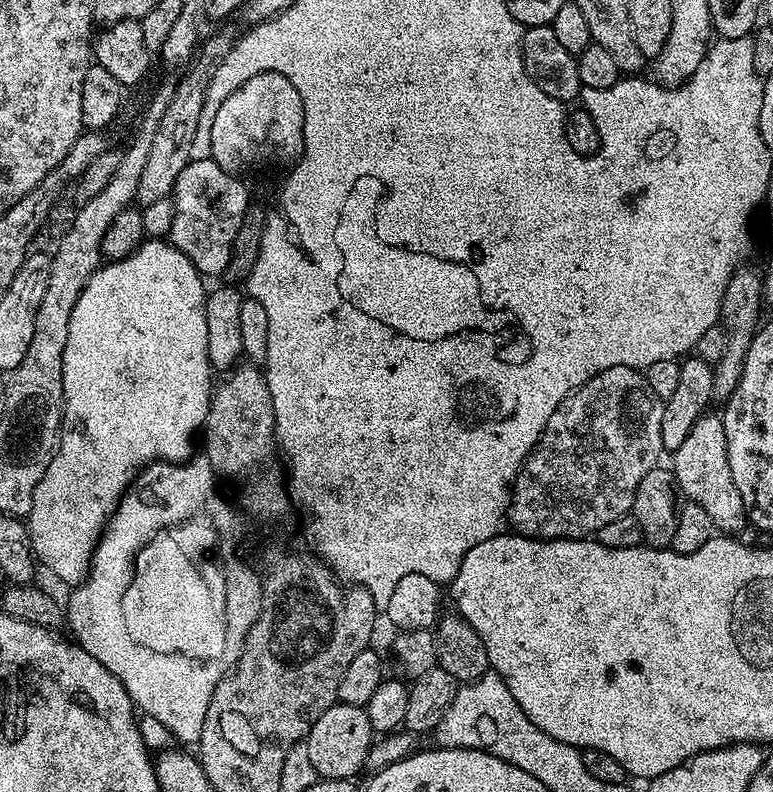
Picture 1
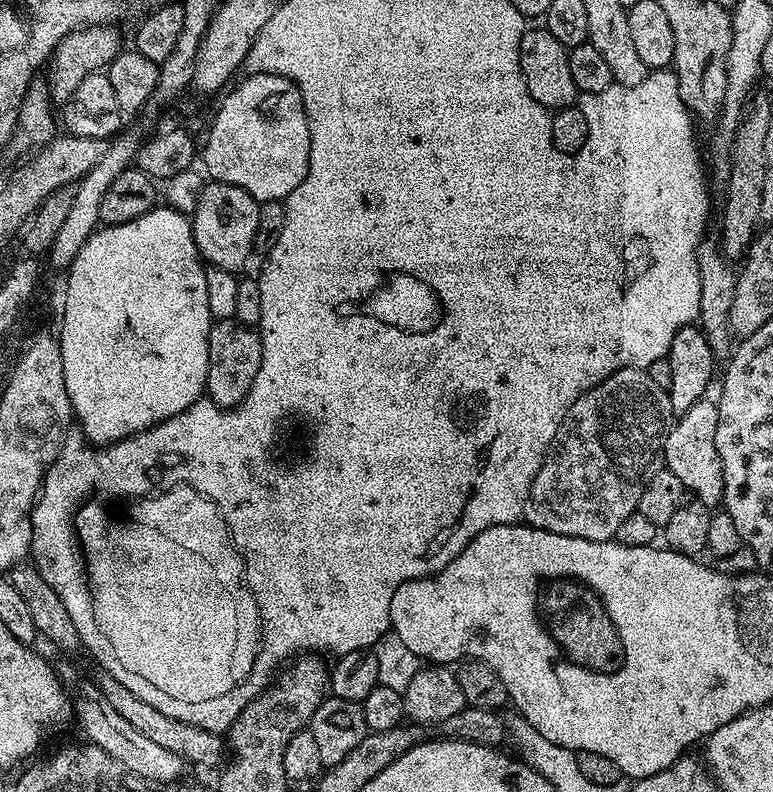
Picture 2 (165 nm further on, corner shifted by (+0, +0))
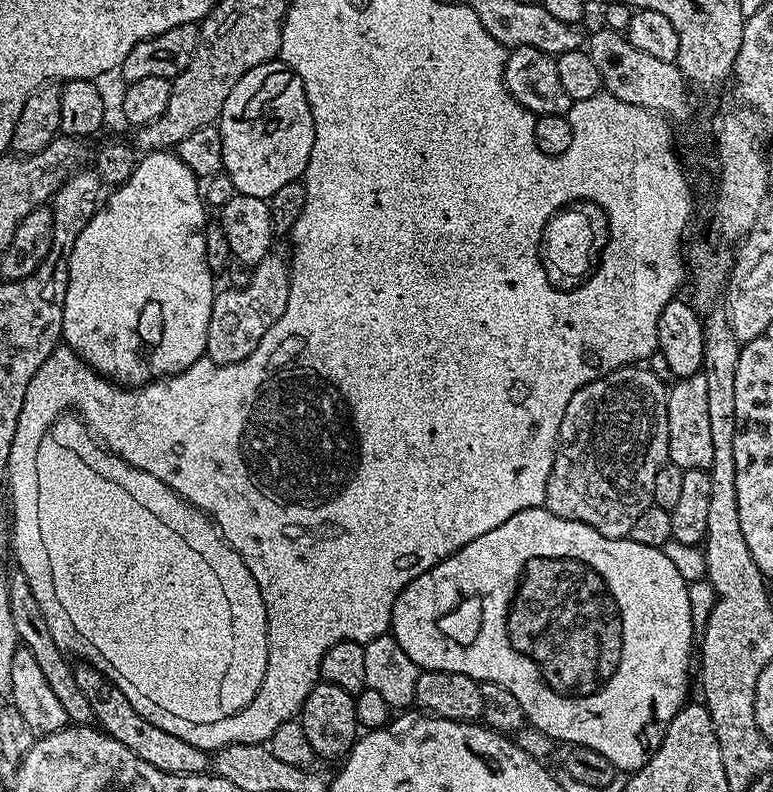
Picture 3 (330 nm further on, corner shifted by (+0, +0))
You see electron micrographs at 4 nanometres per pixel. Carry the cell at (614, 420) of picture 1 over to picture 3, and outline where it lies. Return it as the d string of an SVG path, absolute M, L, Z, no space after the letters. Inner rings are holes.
M629 366L619 368L586 386L582 386L570 398L566 406L566 414L562 414L562 426L560 427L560 437L556 439L556 457L554 466L550 470L550 478L546 482L546 498L544 507L552 515L567 520L577 520L602 534L606 538L623 540L631 537L634 522L638 522L638 517L647 508L653 507L652 495L654 494L654 478L658 475L658 470L664 464L669 463L668 459L668 388L665 381L660 380L653 374L647 366Z

